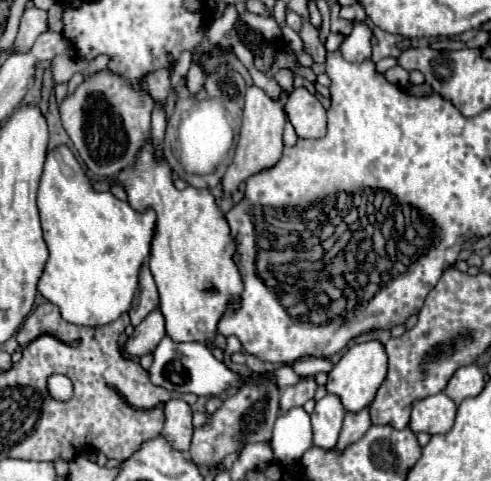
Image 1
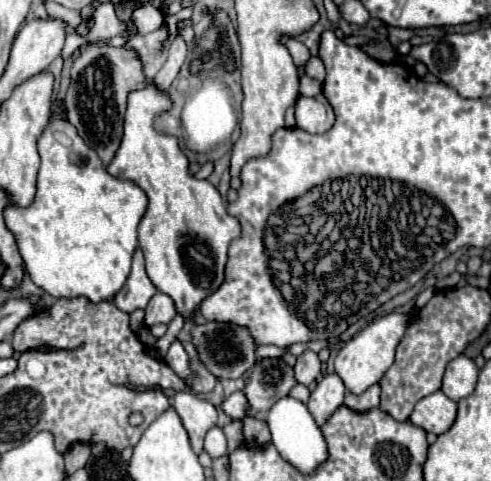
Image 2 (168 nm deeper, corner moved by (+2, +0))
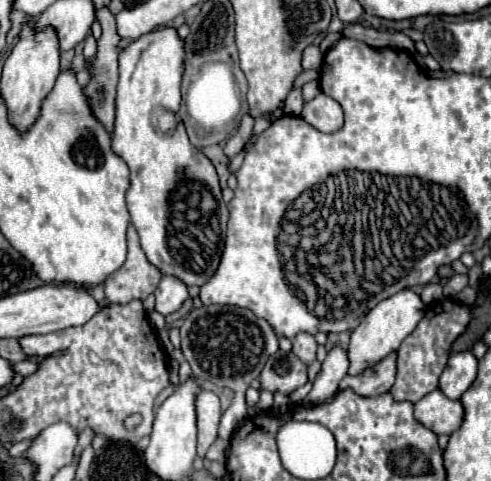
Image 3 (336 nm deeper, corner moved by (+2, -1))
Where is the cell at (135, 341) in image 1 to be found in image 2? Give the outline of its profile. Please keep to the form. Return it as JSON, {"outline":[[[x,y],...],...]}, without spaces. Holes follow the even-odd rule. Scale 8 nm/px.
{"outline":[[[160,292],[150,300],[150,304],[146,306],[146,314],[144,314],[144,326],[152,328],[154,324],[170,324],[170,320],[176,316],[174,312],[174,302],[170,300],[170,296],[162,296]]]}

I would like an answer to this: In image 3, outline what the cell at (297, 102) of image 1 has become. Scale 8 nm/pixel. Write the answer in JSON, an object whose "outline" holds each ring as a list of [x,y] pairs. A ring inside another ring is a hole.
{"outline":[[[320,93],[316,99],[304,103],[300,117],[322,133],[334,133],[344,125],[344,111],[342,111],[340,103],[324,93]]]}

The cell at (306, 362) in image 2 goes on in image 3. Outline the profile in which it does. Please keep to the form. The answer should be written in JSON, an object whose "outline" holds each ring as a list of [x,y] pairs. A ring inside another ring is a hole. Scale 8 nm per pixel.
{"outline":[[[298,333],[292,339],[292,345],[294,345],[292,351],[302,361],[306,361],[306,365],[310,365],[316,359],[316,339],[314,339],[314,335],[310,335],[310,333]]]}

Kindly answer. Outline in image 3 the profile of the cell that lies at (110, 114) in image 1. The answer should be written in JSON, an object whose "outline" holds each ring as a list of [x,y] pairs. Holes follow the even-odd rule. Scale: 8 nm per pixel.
{"outline":[[[108,5],[96,11],[96,19],[102,25],[102,37],[98,41],[98,57],[92,63],[94,77],[86,85],[86,95],[90,97],[90,105],[94,115],[106,129],[112,131],[114,125],[114,93],[118,85],[118,49],[116,43],[120,41],[118,33],[114,33],[114,15],[110,13]]]}

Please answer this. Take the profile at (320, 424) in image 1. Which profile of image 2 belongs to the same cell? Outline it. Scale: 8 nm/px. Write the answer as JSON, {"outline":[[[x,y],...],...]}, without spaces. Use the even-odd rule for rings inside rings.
{"outline":[[[328,374],[318,380],[306,404],[318,426],[324,426],[330,420],[330,416],[344,404],[344,394],[346,388],[342,380],[338,380],[338,376]]]}

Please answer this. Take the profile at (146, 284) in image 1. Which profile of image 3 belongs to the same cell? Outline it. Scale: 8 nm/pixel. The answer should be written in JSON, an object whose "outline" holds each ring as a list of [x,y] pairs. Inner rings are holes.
{"outline":[[[128,227],[128,257],[124,265],[106,277],[104,291],[110,303],[130,303],[132,299],[146,299],[162,279],[160,269],[156,269],[144,255],[138,233]]]}

